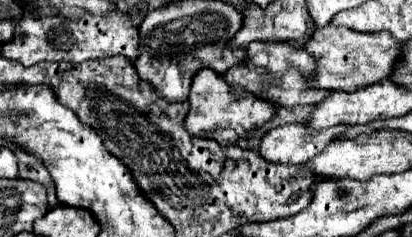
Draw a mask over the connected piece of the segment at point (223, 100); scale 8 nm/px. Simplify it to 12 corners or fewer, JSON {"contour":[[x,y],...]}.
{"contour":[[202,68],[184,128],[220,146],[260,128],[274,106]]}

